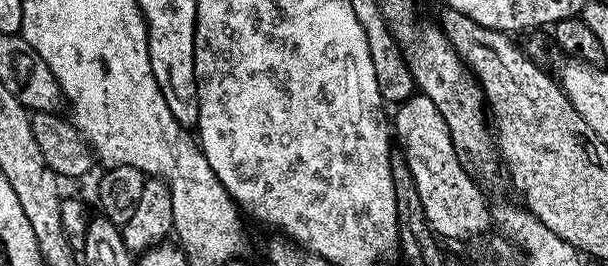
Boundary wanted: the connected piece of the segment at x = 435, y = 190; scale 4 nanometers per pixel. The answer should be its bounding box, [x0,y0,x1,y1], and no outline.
[393,94,493,237]

